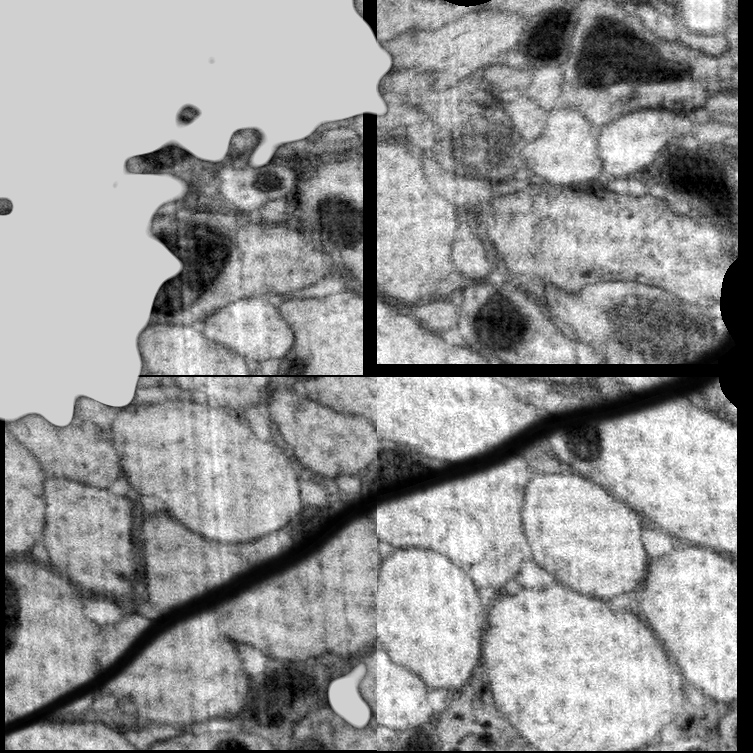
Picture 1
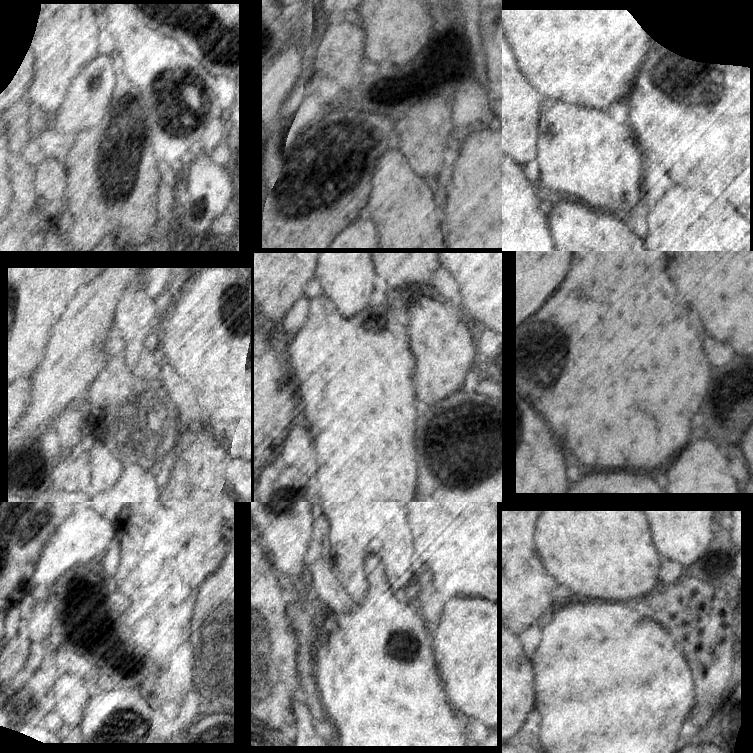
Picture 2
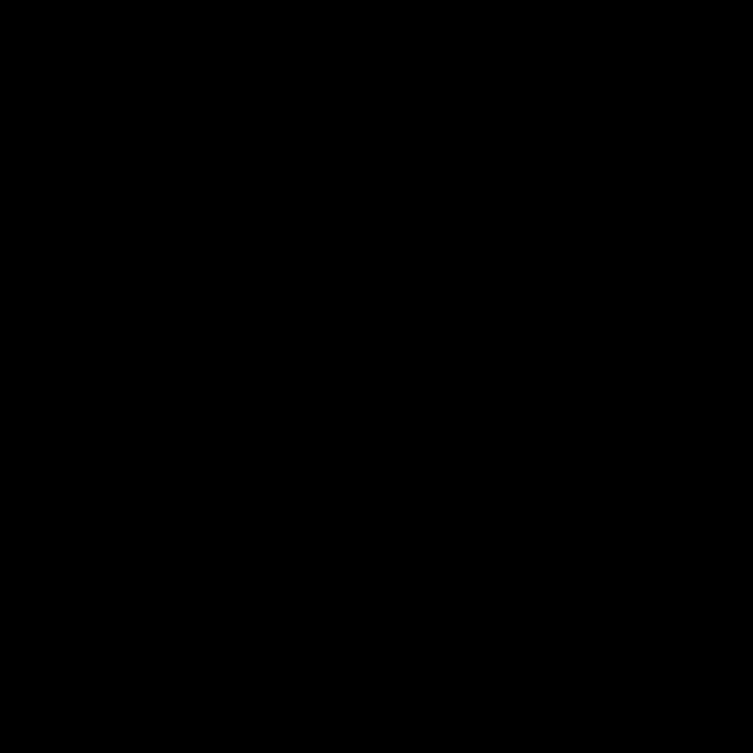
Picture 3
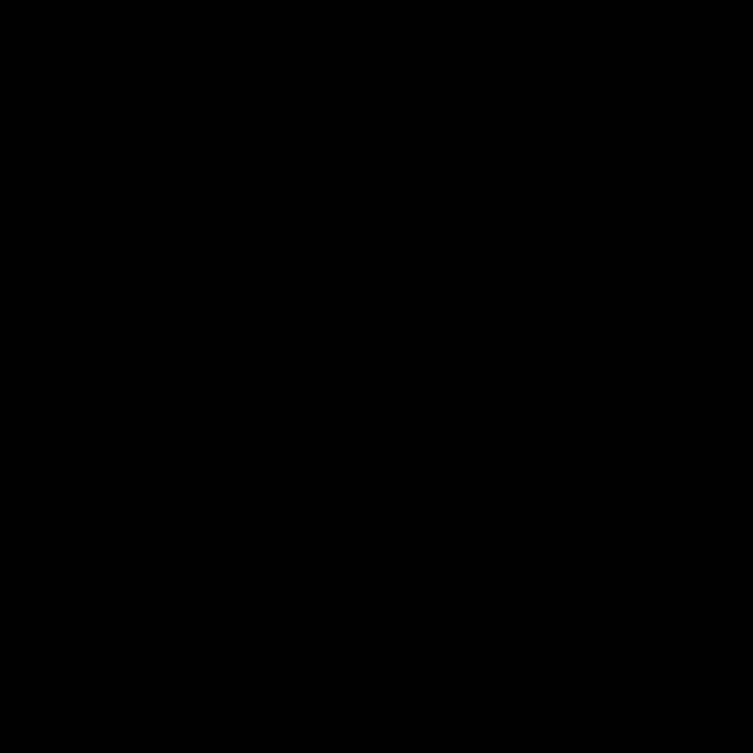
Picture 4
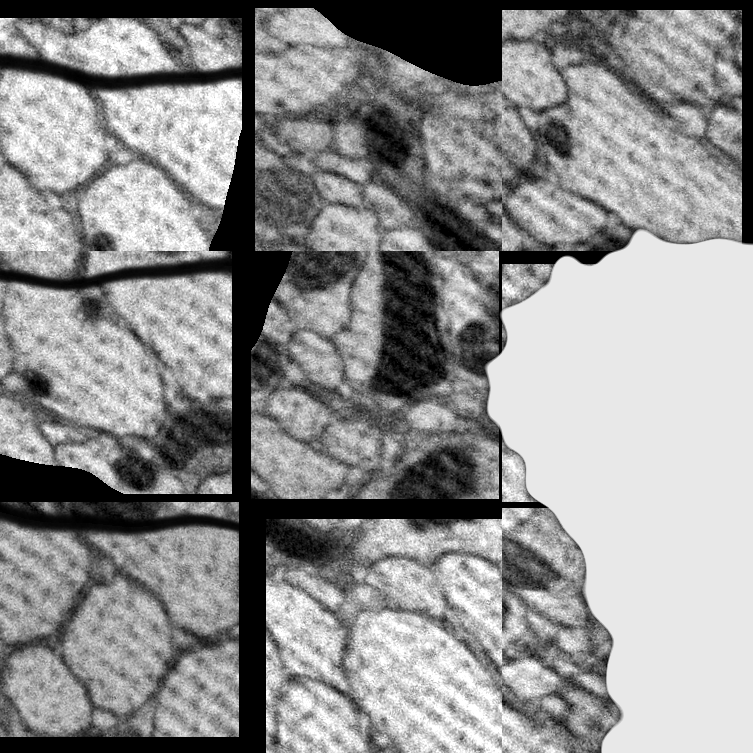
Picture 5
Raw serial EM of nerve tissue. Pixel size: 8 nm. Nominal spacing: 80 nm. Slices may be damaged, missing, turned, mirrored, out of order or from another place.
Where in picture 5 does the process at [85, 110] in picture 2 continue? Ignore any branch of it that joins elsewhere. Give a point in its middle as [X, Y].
[492, 254]

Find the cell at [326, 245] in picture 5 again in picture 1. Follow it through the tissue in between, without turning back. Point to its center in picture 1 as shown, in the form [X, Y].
[568, 153]

